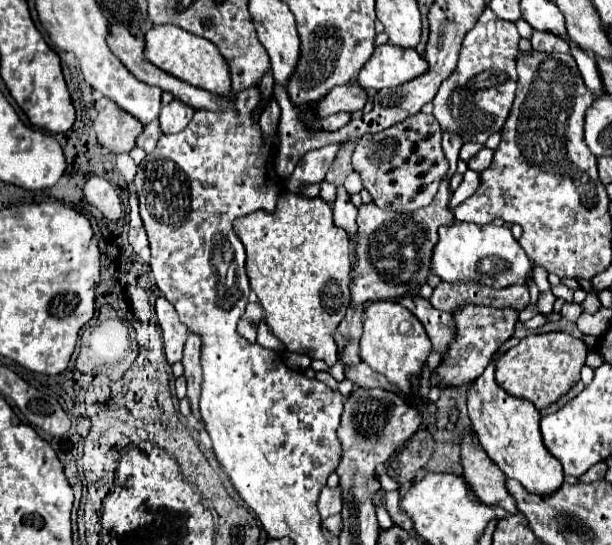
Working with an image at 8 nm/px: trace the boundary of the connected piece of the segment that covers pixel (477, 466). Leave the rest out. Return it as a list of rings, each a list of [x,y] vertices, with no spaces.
[[[465,433],[465,439],[461,441],[461,459],[463,475],[483,503],[497,505],[505,509],[507,515],[515,515],[519,511],[515,499],[507,493],[507,477],[499,467],[495,467],[481,447],[475,449],[469,433]]]

